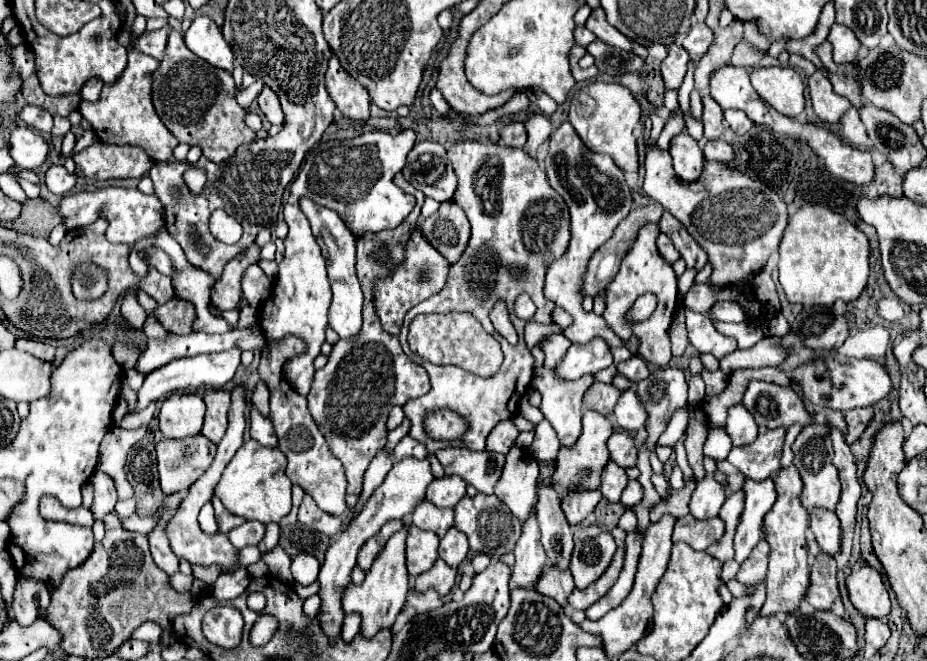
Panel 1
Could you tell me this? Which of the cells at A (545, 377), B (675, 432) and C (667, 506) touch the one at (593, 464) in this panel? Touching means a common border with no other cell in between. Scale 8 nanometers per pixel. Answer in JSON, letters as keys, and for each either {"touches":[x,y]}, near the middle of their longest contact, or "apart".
{"A":{"touches":[579,434]},"B":"apart","C":"apart"}

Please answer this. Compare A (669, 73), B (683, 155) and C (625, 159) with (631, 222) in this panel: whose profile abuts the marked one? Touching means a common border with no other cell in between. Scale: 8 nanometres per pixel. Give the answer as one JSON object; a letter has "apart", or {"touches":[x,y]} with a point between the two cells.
{"A":"apart","B":"apart","C":"apart"}

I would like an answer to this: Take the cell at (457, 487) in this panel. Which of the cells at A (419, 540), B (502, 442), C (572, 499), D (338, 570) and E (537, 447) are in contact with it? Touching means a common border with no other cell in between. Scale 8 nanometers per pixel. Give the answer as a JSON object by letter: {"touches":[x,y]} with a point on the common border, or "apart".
{"A":"apart","B":"apart","C":"apart","D":{"touches":[427,486]},"E":"apart"}

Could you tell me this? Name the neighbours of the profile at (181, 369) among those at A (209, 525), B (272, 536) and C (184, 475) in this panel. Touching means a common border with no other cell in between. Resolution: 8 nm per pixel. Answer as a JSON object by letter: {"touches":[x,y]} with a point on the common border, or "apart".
{"A":"apart","B":"apart","C":"apart"}

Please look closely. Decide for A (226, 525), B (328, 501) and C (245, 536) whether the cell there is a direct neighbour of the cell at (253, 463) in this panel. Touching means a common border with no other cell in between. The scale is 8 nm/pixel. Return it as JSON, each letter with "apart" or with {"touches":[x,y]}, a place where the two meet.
{"A":{"touches":[228,509]},"B":{"touches":[286,465]},"C":{"touches":[257,520]}}

